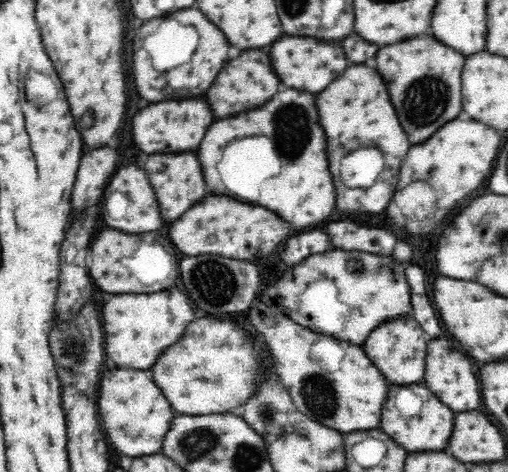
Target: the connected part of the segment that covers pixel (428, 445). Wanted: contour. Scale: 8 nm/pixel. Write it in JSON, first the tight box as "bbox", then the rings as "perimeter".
{"bbox":[381,386,455,452],"perimeter":[[[391,386],[389,388],[389,398],[385,402],[385,410],[383,410],[383,422],[381,422],[381,428],[393,438],[397,440],[403,448],[407,448],[409,452],[443,452],[447,446],[449,446],[449,440],[451,440],[451,434],[453,434],[453,426],[455,426],[455,412],[451,412],[441,400],[435,398],[435,394],[427,388],[427,386],[409,386],[413,388],[421,398],[423,398],[423,412],[421,416],[415,416],[415,418],[401,418],[393,400],[395,400],[395,392],[397,392],[399,386]]]}

